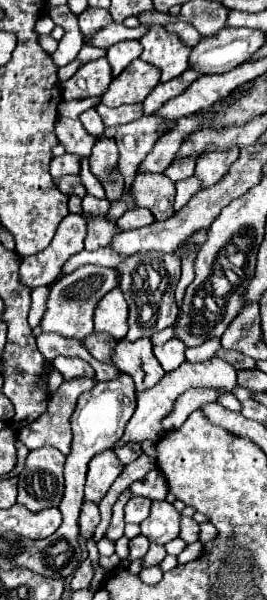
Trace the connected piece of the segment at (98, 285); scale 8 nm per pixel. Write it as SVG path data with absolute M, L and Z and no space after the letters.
M75 269L71 275L61 277L59 281L55 281L55 285L51 285L41 331L51 331L83 341L89 333L93 333L93 311L97 307L97 301L103 299L103 295L107 295L117 285L119 279L115 269Z

